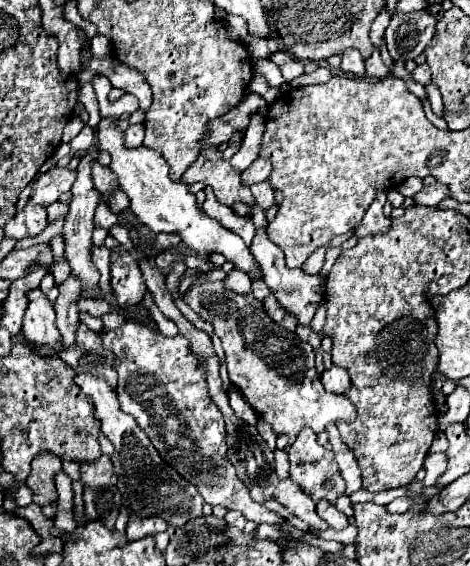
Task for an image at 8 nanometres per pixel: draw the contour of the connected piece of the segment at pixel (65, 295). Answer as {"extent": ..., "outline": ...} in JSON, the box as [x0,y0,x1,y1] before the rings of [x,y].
{"extent":[54,274,80,346],"outline":[[[74,274],[68,276],[68,280],[64,284],[58,286],[60,294],[54,302],[54,308],[56,308],[56,326],[62,334],[62,340],[66,346],[74,344],[74,338],[76,338],[76,324],[80,322],[78,320],[78,298],[80,298],[80,282]]]}

